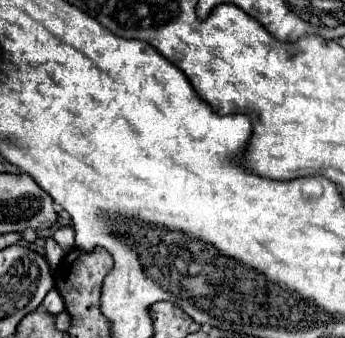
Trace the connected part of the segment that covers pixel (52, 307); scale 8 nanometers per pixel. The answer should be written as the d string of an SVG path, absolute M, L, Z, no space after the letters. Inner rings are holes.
M52 288L52 290L46 294L46 298L44 298L42 306L44 306L50 314L58 314L58 312L62 312L62 310L64 310L64 300L60 298L58 290L56 290L56 288Z

